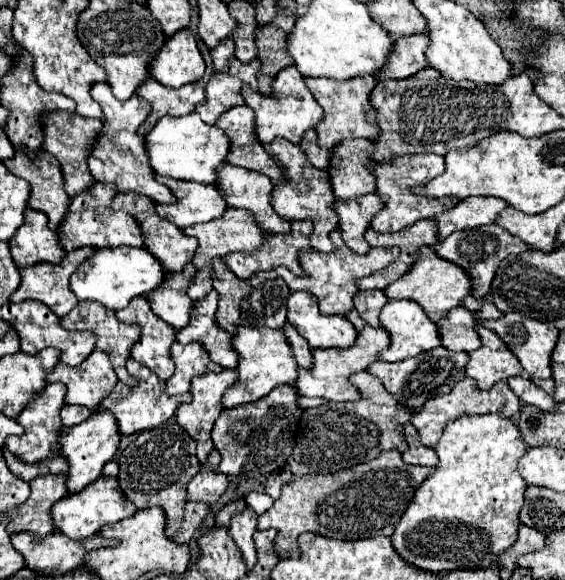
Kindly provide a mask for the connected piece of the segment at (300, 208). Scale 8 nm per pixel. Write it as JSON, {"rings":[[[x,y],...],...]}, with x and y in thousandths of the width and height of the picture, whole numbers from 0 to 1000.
{"rings":[[[485,240],[478,247],[467,247],[467,257],[510,302],[510,316],[503,312],[499,319],[488,319],[481,326],[481,360],[496,374],[506,374],[506,378],[549,378],[556,384],[556,398],[549,402],[549,426],[559,433],[570,433],[570,436],[591,433],[595,426],[584,416],[581,402],[588,395],[595,395],[598,378],[595,378],[595,367],[588,364],[591,336],[588,336],[588,322],[581,316],[581,298],[552,288],[545,281],[538,260],[527,250],[510,247],[506,240]]]}

